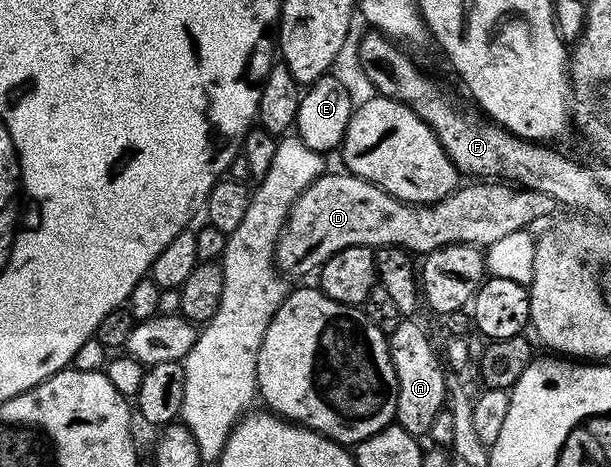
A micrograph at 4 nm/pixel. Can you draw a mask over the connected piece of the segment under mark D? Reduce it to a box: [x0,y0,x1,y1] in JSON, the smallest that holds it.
[275,174,557,276]

